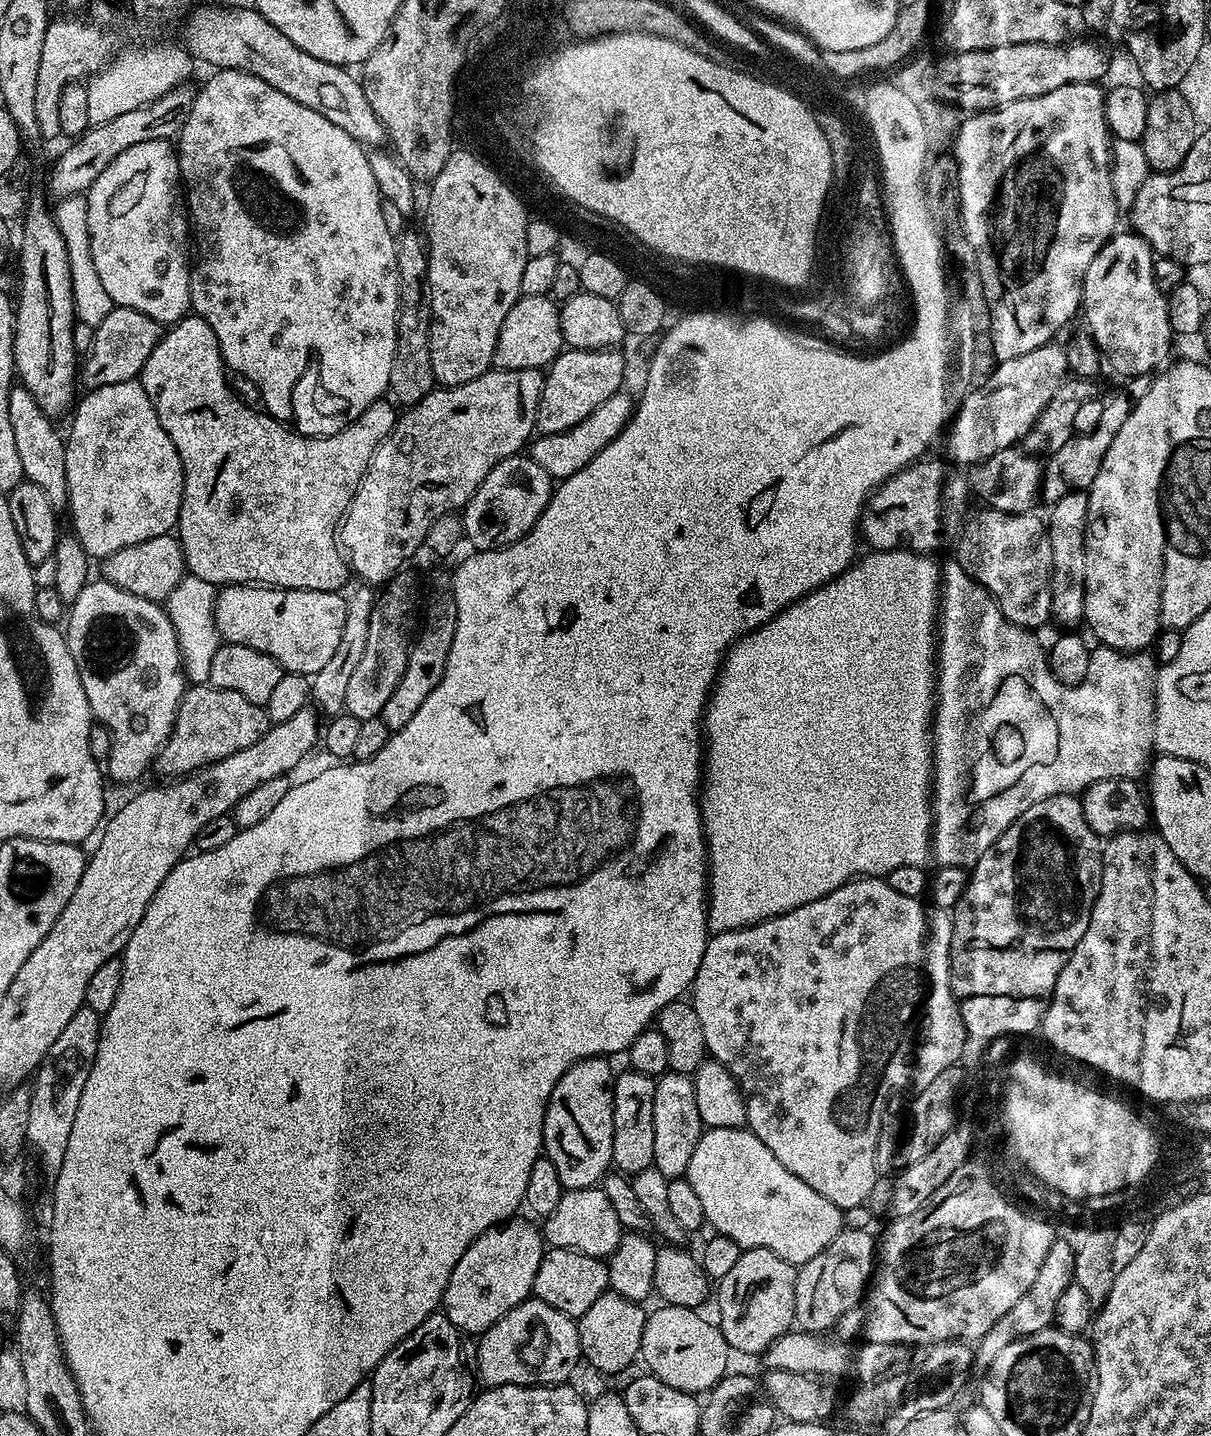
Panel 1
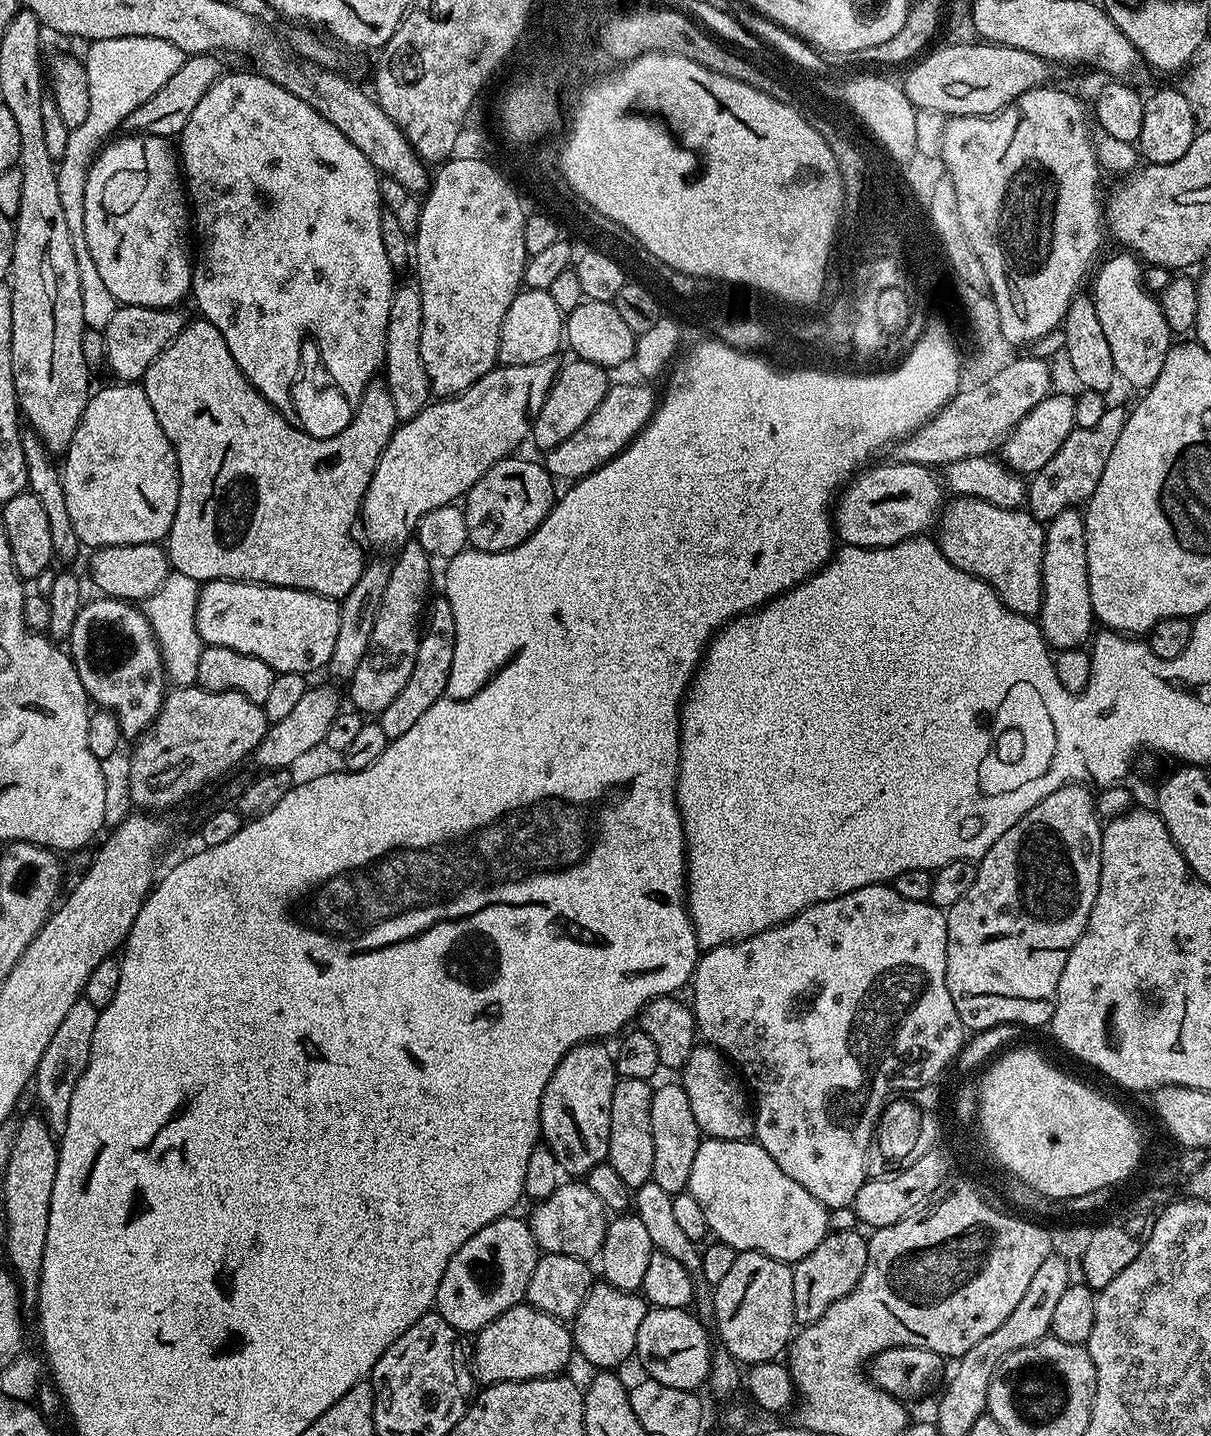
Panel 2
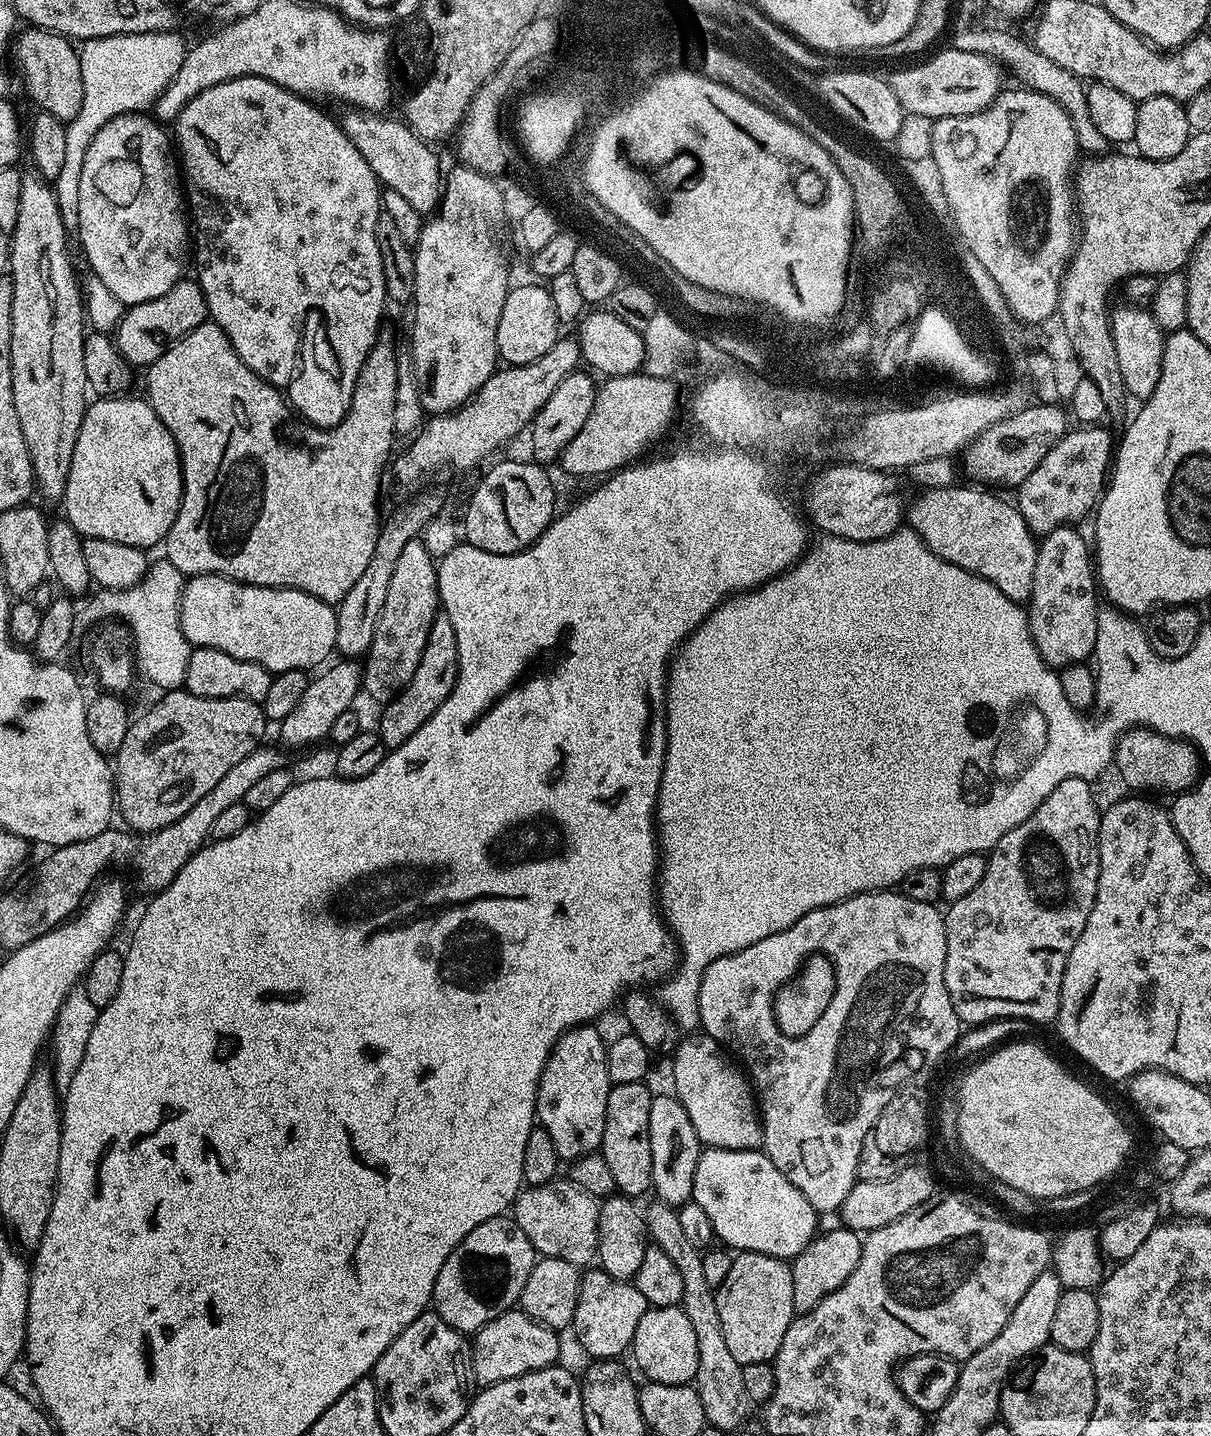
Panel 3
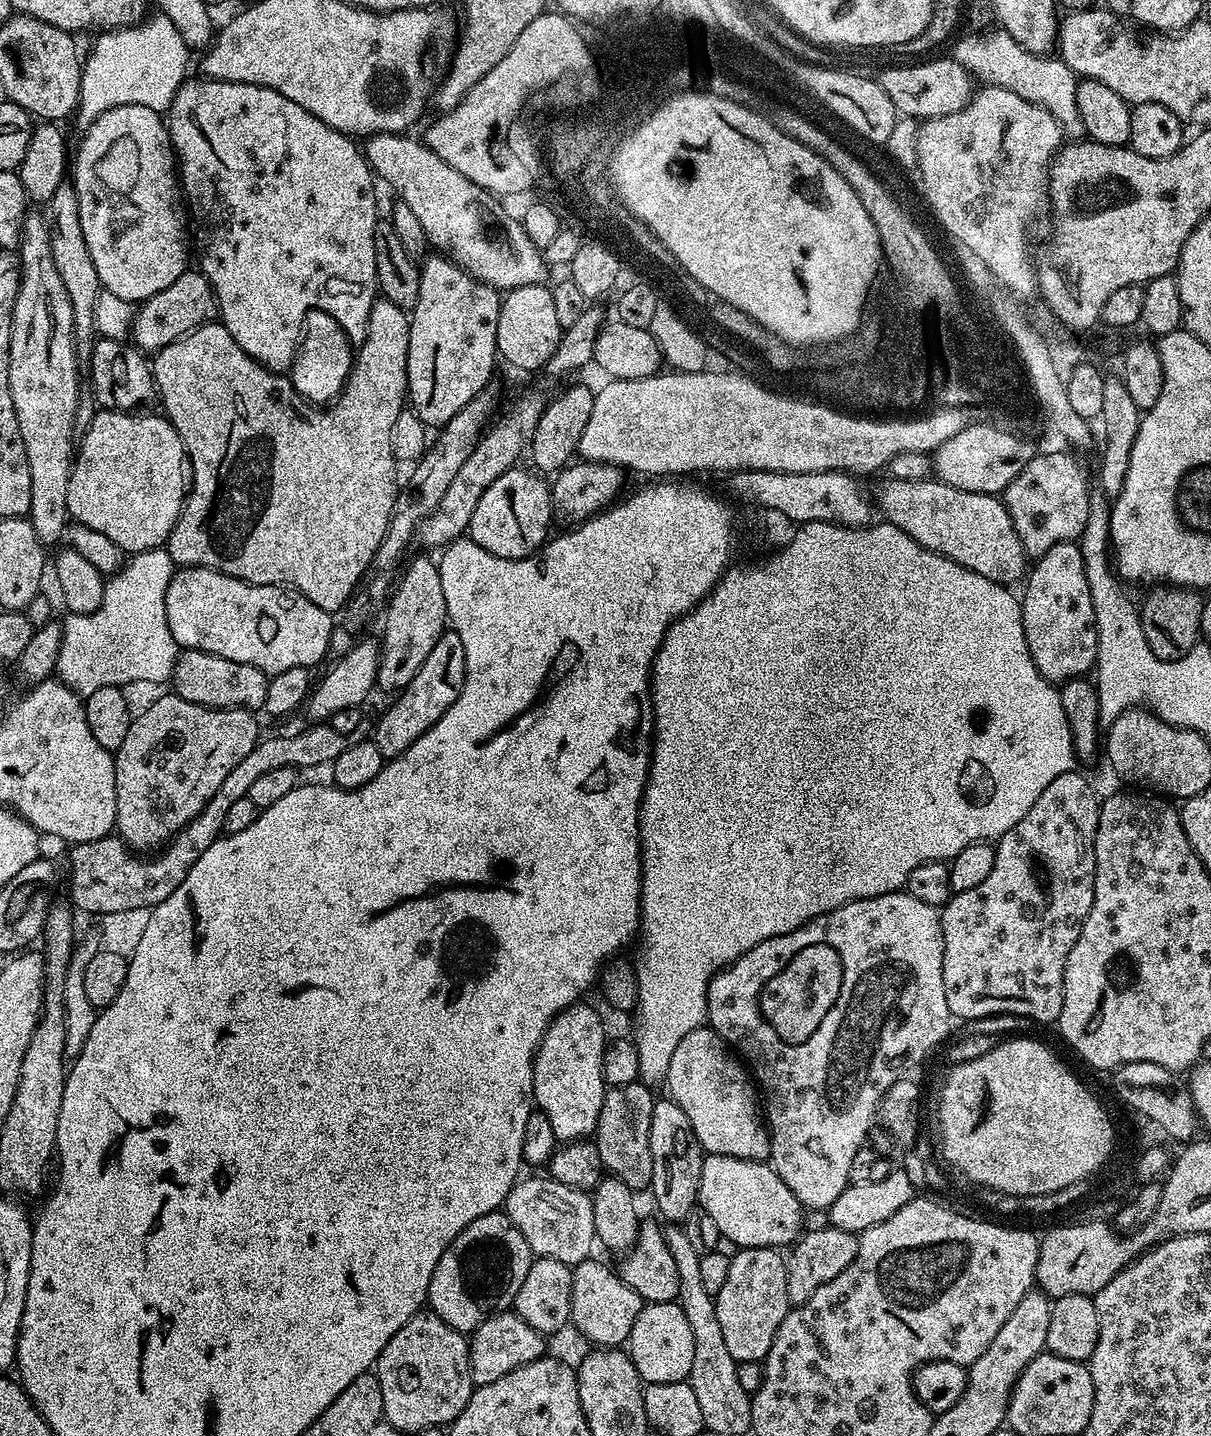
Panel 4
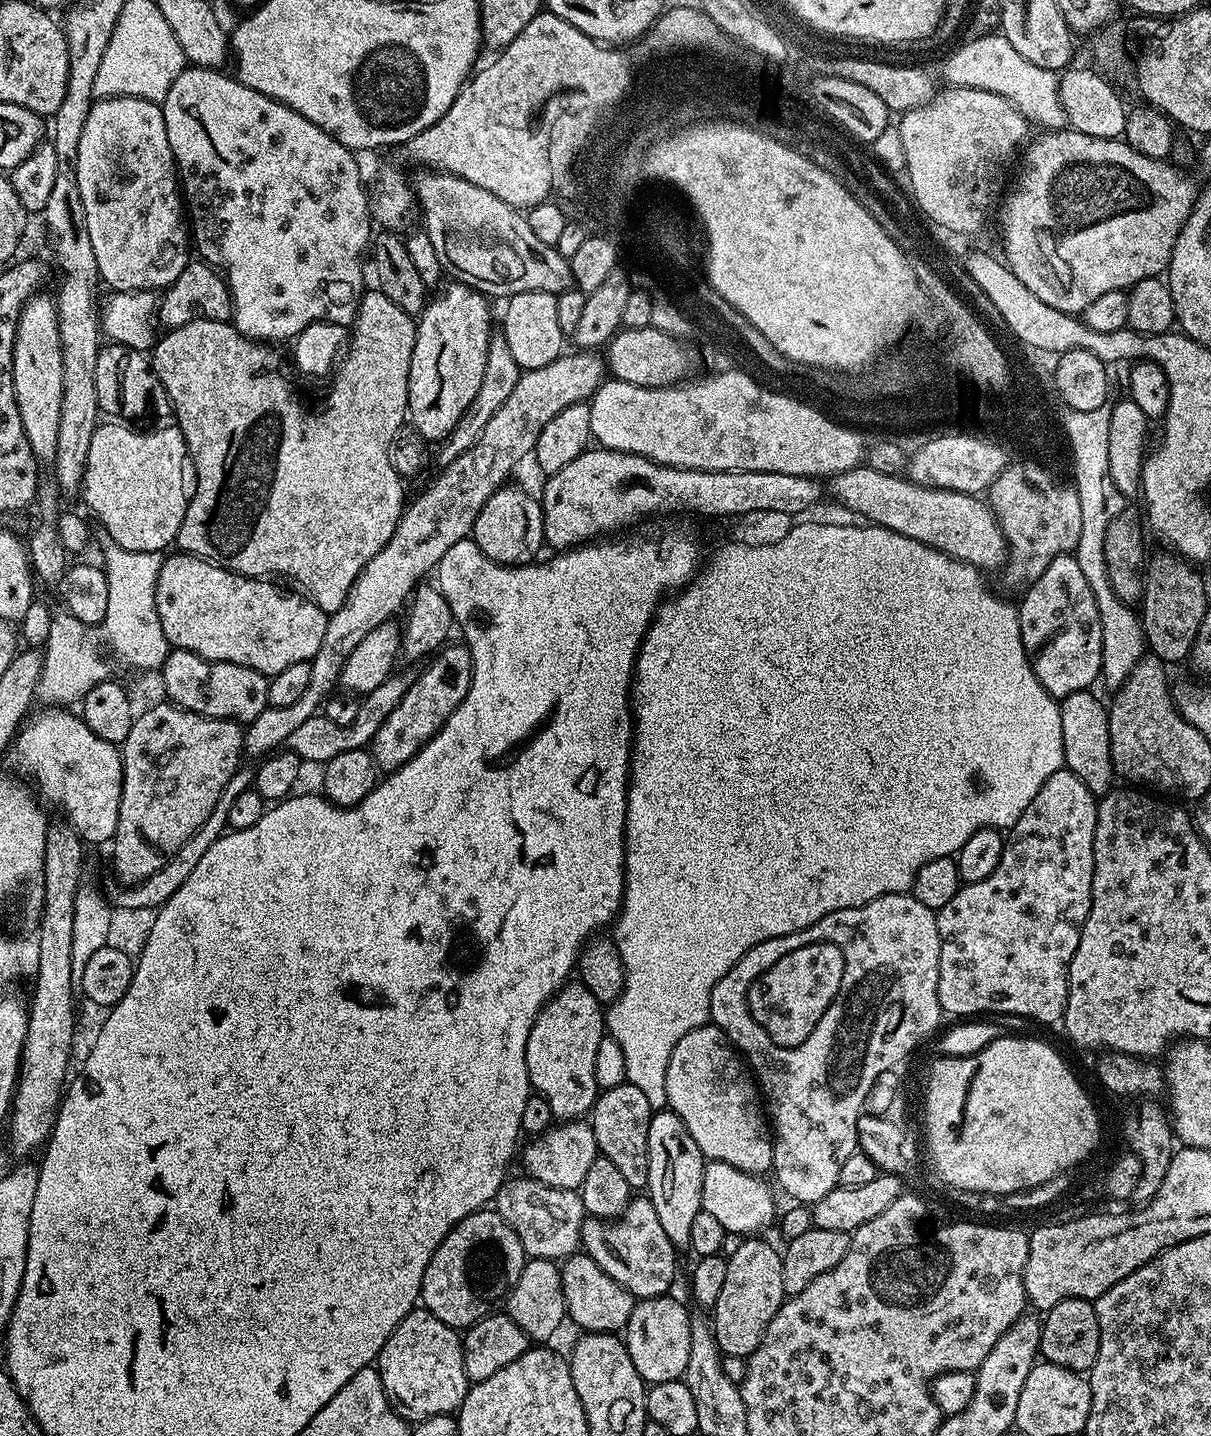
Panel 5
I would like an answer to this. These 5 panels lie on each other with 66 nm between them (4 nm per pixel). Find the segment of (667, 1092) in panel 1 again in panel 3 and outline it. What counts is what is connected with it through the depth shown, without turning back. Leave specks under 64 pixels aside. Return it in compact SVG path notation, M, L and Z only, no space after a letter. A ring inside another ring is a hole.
M653 1095L650 1106L650 1154L652 1155L651 1191L666 1204L679 1206L692 1199L694 1190L694 1170L698 1170L698 1158L702 1145L698 1134L694 1134L694 1126L690 1122L690 1114L677 1100L675 1095Z

